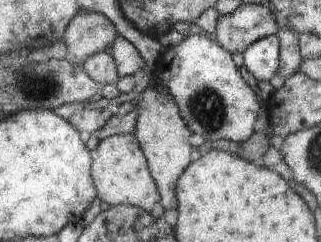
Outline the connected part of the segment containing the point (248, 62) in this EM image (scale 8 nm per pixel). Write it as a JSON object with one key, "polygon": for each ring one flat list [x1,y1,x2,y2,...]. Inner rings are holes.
{"polygon":[[269,35,252,42,242,52,242,59,243,68,247,70,250,80,255,83,268,82,278,67,277,35]]}

